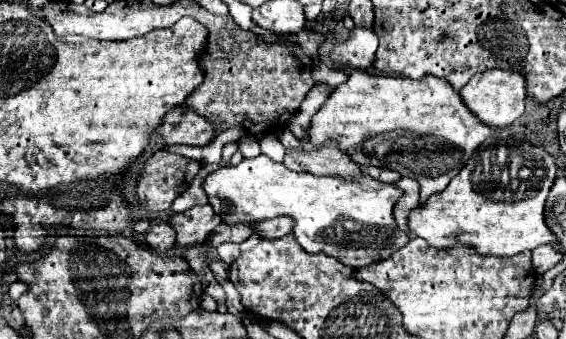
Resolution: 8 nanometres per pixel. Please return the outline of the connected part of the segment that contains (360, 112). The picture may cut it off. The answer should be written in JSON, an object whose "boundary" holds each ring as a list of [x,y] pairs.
{"boundary":[[[353,71],[345,83],[341,83],[329,99],[323,103],[319,113],[311,121],[309,137],[313,145],[321,145],[327,139],[337,139],[339,149],[347,153],[355,163],[377,165],[393,169],[399,175],[411,177],[421,185],[421,201],[429,195],[443,191],[449,181],[463,169],[477,147],[491,137],[499,137],[501,129],[489,127],[463,103],[457,89],[453,89],[447,79],[425,75],[423,79],[389,77],[389,75],[369,75],[365,71]]]}

